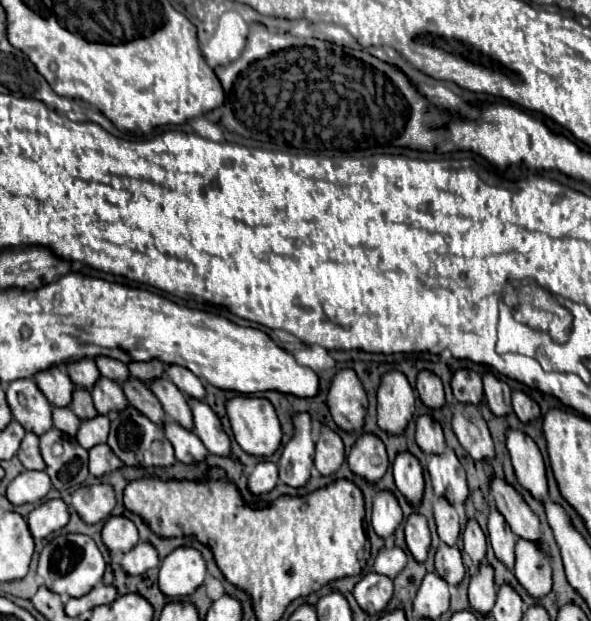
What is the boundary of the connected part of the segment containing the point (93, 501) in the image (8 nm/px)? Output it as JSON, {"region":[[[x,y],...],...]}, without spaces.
{"region":[[[108,483],[78,487],[72,493],[72,505],[86,523],[98,523],[98,521],[110,517],[112,509],[116,505],[114,489]]]}

